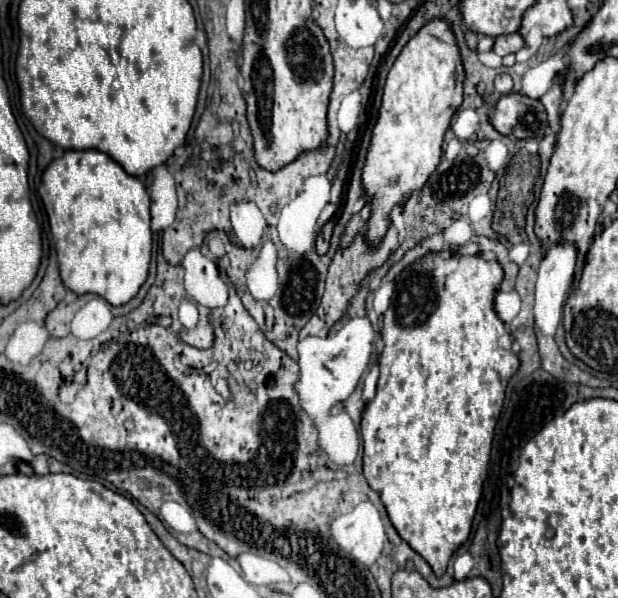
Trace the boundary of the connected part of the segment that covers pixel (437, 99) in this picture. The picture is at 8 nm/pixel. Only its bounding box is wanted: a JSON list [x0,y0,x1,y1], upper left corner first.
[363,18,465,242]

